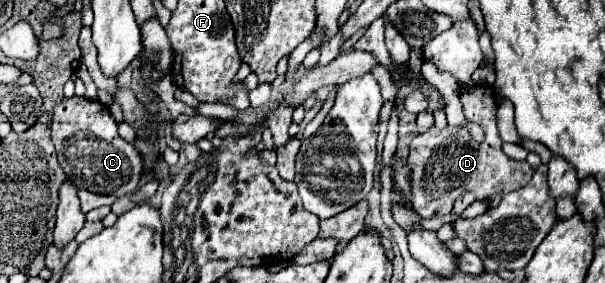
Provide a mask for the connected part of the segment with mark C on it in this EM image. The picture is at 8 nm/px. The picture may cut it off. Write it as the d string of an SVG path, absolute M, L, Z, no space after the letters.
M77 95L63 99L53 111L51 139L67 179L77 189L87 189L97 195L113 195L115 199L121 199L135 193L135 189L139 187L143 171L141 155L131 143L119 137L117 123L111 117L107 105Z

